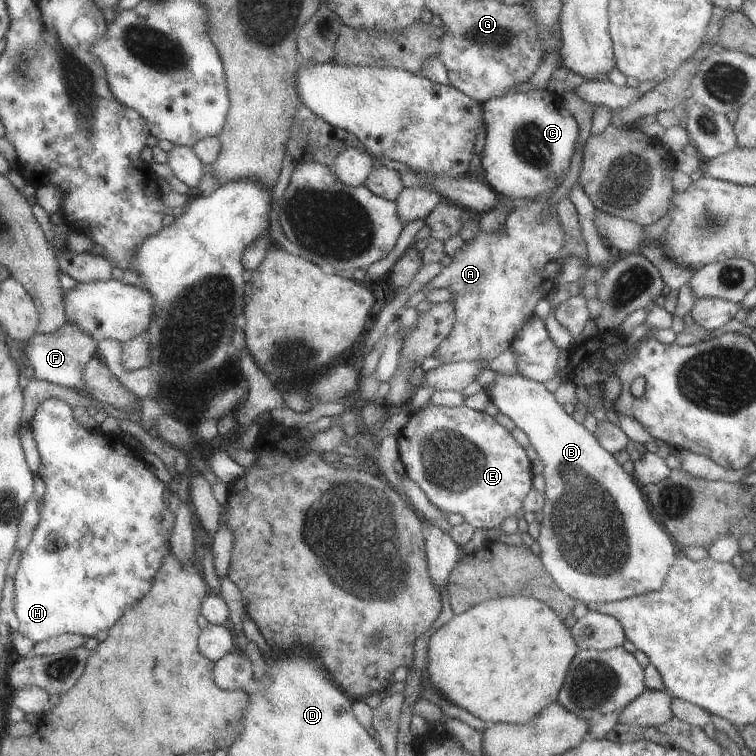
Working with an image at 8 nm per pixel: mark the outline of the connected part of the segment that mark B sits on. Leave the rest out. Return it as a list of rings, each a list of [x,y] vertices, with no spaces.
[[[519,374],[494,375],[492,383],[484,389],[489,402],[525,433],[537,454],[537,460],[544,466],[541,472],[544,478],[544,503],[540,511],[542,522],[536,541],[541,566],[558,589],[575,602],[581,601],[584,604],[618,601],[659,590],[678,553],[678,547],[651,513],[641,487],[621,469],[612,454],[599,446],[595,437],[581,423],[563,411],[542,383]]]

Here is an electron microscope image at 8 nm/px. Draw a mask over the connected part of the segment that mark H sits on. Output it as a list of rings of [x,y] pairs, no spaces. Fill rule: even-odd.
[[[49,397],[39,403],[30,421],[30,431],[40,456],[37,474],[44,482],[44,493],[39,502],[38,523],[33,529],[27,546],[20,552],[17,570],[12,580],[12,611],[17,621],[17,634],[29,638],[36,643],[63,633],[75,633],[82,637],[94,637],[97,632],[107,630],[123,612],[125,608],[133,606],[149,590],[154,574],[159,570],[165,555],[169,551],[170,530],[174,521],[174,514],[167,508],[165,497],[171,489],[159,480],[141,463],[137,450],[126,445],[119,436],[103,433],[99,429],[87,430],[74,418],[72,408],[62,400]]]

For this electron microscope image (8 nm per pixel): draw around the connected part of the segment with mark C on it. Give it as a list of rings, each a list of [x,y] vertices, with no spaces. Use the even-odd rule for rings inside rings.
[[[545,89],[509,92],[480,105],[485,129],[480,164],[484,182],[508,199],[551,197],[569,168],[579,128],[559,98]]]

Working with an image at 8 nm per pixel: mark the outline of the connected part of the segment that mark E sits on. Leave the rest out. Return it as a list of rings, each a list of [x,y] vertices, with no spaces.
[[[426,405],[425,408],[417,409],[408,418],[405,426],[395,434],[398,448],[399,462],[403,465],[405,476],[411,482],[414,482],[421,492],[425,494],[427,502],[431,506],[435,506],[437,510],[445,515],[447,513],[457,513],[461,515],[464,521],[474,528],[495,529],[502,520],[508,516],[513,516],[518,508],[522,508],[524,496],[532,489],[532,480],[534,475],[531,473],[531,462],[525,455],[525,449],[510,435],[510,432],[501,427],[491,415],[483,411],[475,411],[465,407],[465,405],[457,407],[440,407],[437,405]]]

